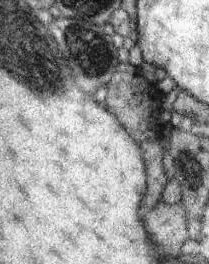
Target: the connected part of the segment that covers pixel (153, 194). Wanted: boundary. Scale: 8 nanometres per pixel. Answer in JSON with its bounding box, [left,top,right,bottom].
[103,61,169,208]

